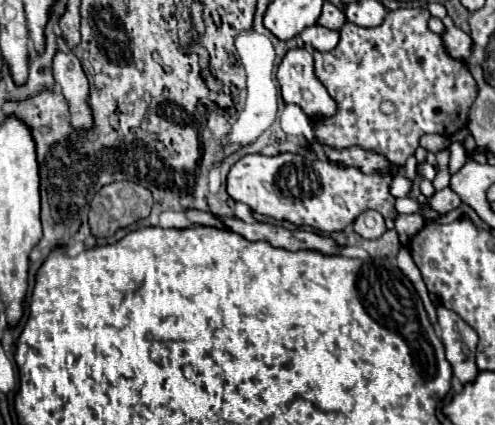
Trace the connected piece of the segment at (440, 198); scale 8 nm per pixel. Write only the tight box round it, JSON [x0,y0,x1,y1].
[430,187,462,213]

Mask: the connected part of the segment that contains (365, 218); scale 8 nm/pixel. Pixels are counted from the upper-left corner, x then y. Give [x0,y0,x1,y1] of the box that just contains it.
[354,211,386,239]

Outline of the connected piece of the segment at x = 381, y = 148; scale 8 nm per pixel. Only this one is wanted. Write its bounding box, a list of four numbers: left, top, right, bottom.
[312,7,478,167]

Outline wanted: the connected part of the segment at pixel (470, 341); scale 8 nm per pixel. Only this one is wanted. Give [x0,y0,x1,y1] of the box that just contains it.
[436,307,478,385]

